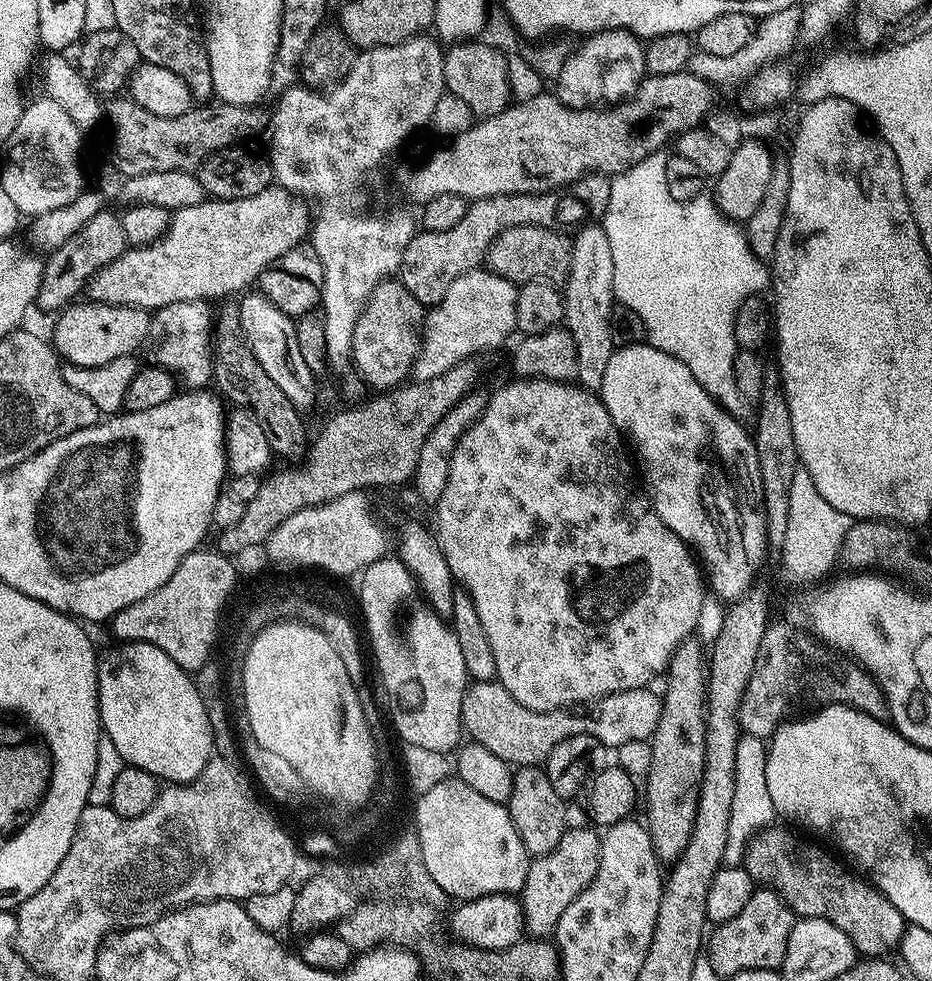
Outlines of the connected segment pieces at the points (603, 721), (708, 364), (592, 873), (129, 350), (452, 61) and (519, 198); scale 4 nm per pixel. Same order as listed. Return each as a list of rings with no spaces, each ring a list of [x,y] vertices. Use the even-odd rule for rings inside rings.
[[[481,680],[469,683],[468,689],[464,692],[460,723],[463,731],[467,735],[469,732],[472,735],[469,737],[475,743],[481,744],[491,753],[496,754],[509,766],[523,766],[525,764],[540,766],[547,761],[550,750],[554,750],[554,746],[558,746],[558,742],[562,742],[566,738],[574,738],[578,734],[587,734],[598,738],[598,742],[605,744],[609,750],[614,750],[626,742],[651,741],[660,717],[662,703],[661,697],[657,693],[655,696],[651,692],[652,690],[648,686],[634,690],[622,690],[609,696],[603,696],[601,700],[589,700],[586,704],[573,704],[571,708],[555,708],[549,712],[535,712],[522,706],[522,702],[518,702],[518,698],[514,698],[510,694],[510,690],[506,690],[499,682]]]
[[[658,151],[642,158],[642,162],[630,166],[630,170],[620,173],[619,176],[611,177],[609,206],[602,217],[602,227],[606,230],[606,238],[610,238],[610,254],[614,254],[616,300],[626,305],[630,310],[634,310],[634,314],[638,314],[638,318],[642,318],[647,343],[654,345],[655,348],[666,354],[676,356],[678,362],[682,362],[686,366],[686,370],[690,370],[690,374],[694,374],[694,378],[698,378],[698,386],[702,386],[702,390],[706,390],[706,394],[710,394],[710,398],[714,398],[716,403],[731,414],[734,419],[744,422],[747,421],[747,416],[749,419],[750,404],[749,401],[742,398],[742,394],[738,394],[738,385],[734,383],[734,358],[738,351],[734,338],[734,314],[738,314],[738,306],[742,306],[742,302],[746,298],[763,293],[763,288],[769,287],[770,268],[763,259],[752,252],[745,236],[745,229],[737,221],[728,219],[711,195],[705,194],[690,202],[678,202],[674,198],[670,198],[670,194],[666,190],[666,162],[668,158],[667,151]]]
[[[569,827],[562,834],[562,842],[550,854],[535,857],[528,865],[526,882],[522,889],[524,905],[524,927],[532,938],[548,938],[558,926],[558,918],[566,914],[566,906],[590,886],[590,882],[598,874],[600,861],[600,836],[592,833],[591,827]],[[589,828],[589,829],[588,829]]]
[[[72,302],[55,317],[56,329],[50,335],[50,344],[61,361],[93,368],[114,358],[133,355],[147,336],[149,313],[143,308],[127,308],[117,304]]]
[[[456,42],[444,54],[444,87],[470,106],[473,117],[494,116],[506,110],[513,99],[508,81],[508,59],[492,44]]]
[[[556,194],[498,195],[471,201],[462,214],[462,222],[441,232],[417,231],[402,254],[398,278],[424,307],[432,307],[445,296],[445,290],[465,272],[479,269],[485,263],[488,248],[510,226],[556,228],[560,200]]]

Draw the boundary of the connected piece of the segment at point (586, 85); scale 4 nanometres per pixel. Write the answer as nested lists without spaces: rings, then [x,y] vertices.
[[[611,28],[609,32],[593,32],[587,38],[581,39],[580,46],[572,52],[569,59],[562,66],[561,72],[554,77],[554,95],[568,108],[595,108],[597,106],[611,106],[623,102],[633,96],[636,87],[644,79],[644,44],[631,32],[623,28]]]

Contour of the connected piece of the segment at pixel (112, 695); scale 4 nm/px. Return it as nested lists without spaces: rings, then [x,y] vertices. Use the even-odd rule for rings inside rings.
[[[124,642],[99,657],[96,689],[100,727],[114,742],[125,765],[146,770],[169,785],[188,784],[214,756],[209,705],[198,694],[195,679],[158,646]]]

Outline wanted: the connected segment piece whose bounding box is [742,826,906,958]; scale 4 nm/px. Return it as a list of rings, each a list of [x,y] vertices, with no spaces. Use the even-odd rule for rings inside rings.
[[[768,826],[763,829],[762,835],[760,837],[764,837],[761,838],[760,844],[762,847],[764,847],[764,849],[760,849],[760,844],[756,838],[752,838],[747,841],[747,848],[744,851],[742,867],[744,867],[745,870],[752,875],[753,881],[755,881],[757,885],[771,888],[773,892],[777,892],[777,894],[779,894],[780,897],[784,899],[786,903],[788,903],[789,908],[792,909],[793,913],[795,913],[797,917],[822,918],[823,920],[828,920],[834,926],[838,926],[842,930],[842,934],[846,934],[846,938],[850,938],[850,942],[855,946],[857,953],[863,954],[868,958],[884,958],[889,954],[892,954],[888,952],[895,953],[897,949],[899,949],[900,940],[904,936],[906,921],[904,920],[902,914],[900,914],[894,906],[894,902],[887,900],[887,898],[883,896],[880,891],[872,887],[871,883],[869,883],[867,879],[861,878],[861,880],[859,880],[859,878],[856,877],[854,873],[847,872],[847,870],[844,869],[842,865],[836,864],[835,858],[832,857],[830,853],[823,852],[823,850],[820,849],[818,845],[803,844],[803,842],[800,841],[794,833],[787,832],[787,830],[784,828],[775,828],[776,827]]]

